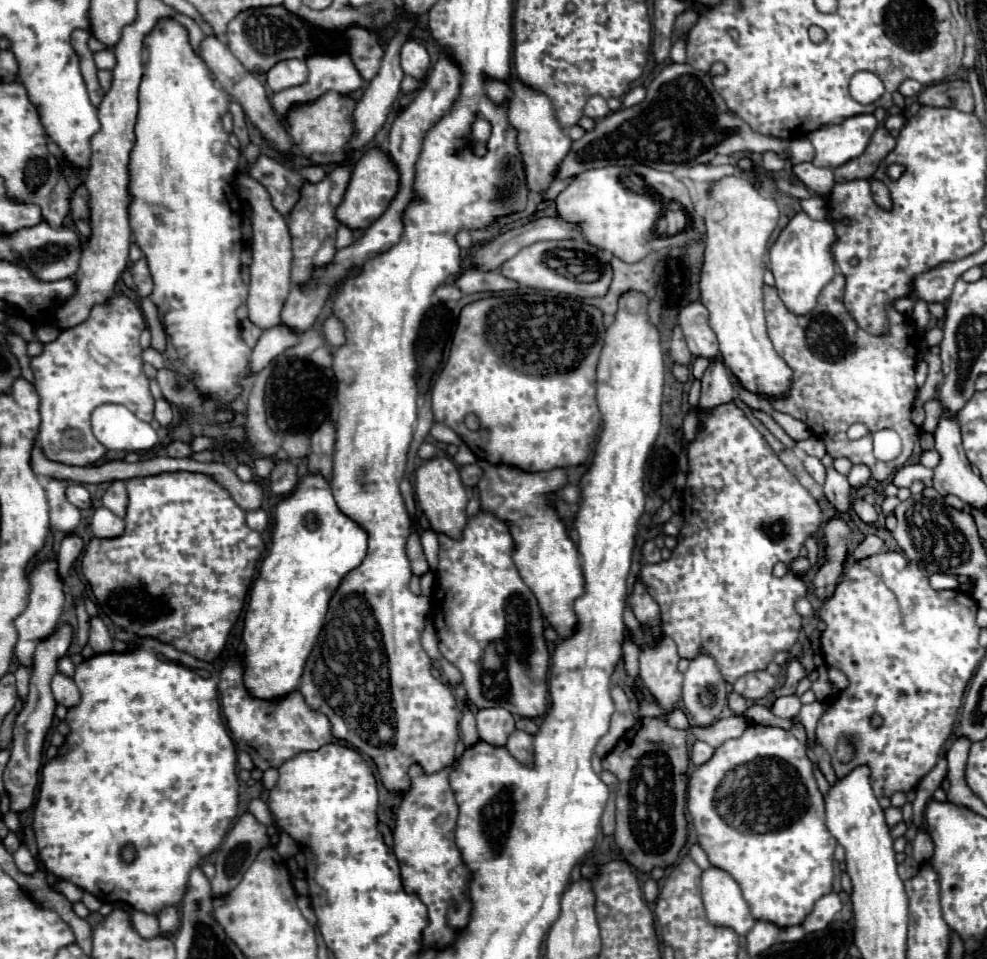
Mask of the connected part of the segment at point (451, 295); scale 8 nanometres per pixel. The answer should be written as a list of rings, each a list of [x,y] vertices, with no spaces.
[[[442,285],[442,287],[438,287],[436,297],[442,299],[442,301],[452,301],[452,299],[460,299],[462,291],[458,287],[454,287],[454,285]]]

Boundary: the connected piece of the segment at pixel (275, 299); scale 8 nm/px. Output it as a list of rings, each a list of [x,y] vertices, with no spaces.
[[[238,173],[236,177],[238,195],[250,203],[252,207],[252,265],[250,265],[250,293],[248,293],[248,317],[254,325],[262,329],[276,327],[280,323],[282,303],[290,293],[290,265],[292,265],[292,247],[290,247],[290,231],[282,213],[278,213],[272,205],[272,199],[256,179],[250,179],[246,173]]]

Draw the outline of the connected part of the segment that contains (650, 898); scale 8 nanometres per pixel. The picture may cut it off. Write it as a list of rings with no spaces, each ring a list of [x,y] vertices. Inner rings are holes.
[[[652,878],[648,879],[642,887],[642,893],[647,902],[653,902],[659,894],[657,881]]]

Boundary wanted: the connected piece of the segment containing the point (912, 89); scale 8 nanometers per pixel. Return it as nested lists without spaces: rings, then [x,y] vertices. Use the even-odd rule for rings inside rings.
[[[908,79],[908,81],[904,81],[904,83],[900,85],[898,91],[900,91],[904,97],[914,97],[914,95],[918,95],[922,89],[924,89],[924,85],[920,85],[920,83],[914,81],[914,79]]]

